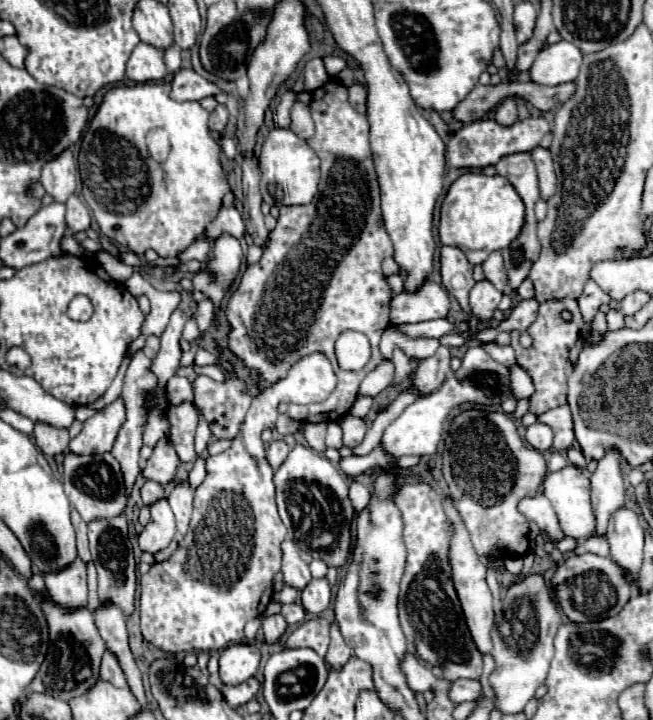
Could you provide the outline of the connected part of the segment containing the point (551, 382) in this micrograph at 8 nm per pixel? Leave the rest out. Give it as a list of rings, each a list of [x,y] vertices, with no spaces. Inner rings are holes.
[[[553,299],[553,301],[545,301],[539,305],[537,319],[529,327],[529,335],[533,339],[531,347],[525,349],[519,345],[519,339],[511,339],[517,365],[529,373],[535,385],[535,393],[529,397],[529,413],[541,415],[567,401],[567,361],[569,361],[569,351],[575,345],[575,339],[579,337],[581,329],[583,329],[583,317],[579,313],[577,301],[575,299]],[[565,309],[573,313],[571,323],[565,323],[559,317],[559,313]]]

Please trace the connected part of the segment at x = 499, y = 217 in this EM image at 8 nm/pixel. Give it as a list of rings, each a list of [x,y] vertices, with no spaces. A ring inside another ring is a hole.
[[[463,173],[447,191],[447,197],[441,205],[439,221],[439,239],[443,245],[457,247],[465,253],[467,261],[475,267],[491,251],[509,247],[525,227],[525,203],[515,191],[515,187],[501,175],[481,175],[481,173]]]

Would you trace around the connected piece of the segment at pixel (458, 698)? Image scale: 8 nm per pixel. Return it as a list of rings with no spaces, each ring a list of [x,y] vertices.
[[[457,679],[449,687],[449,699],[453,703],[465,703],[465,701],[475,701],[481,695],[481,685],[475,681],[467,679]]]

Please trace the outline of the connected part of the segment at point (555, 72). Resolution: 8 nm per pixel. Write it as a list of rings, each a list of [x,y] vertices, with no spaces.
[[[559,41],[555,45],[545,45],[529,69],[531,81],[539,85],[563,85],[575,81],[581,59],[583,53],[573,43]]]

